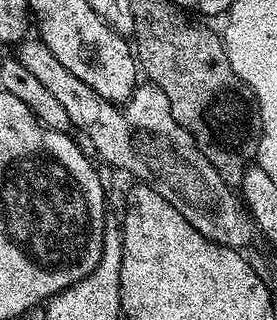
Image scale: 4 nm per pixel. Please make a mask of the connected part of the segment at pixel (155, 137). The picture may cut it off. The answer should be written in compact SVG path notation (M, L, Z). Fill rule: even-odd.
M28 37L18 44L17 50L17 58L21 65L25 65L25 68L57 97L57 101L68 113L72 128L75 131L79 130L95 146L96 156L99 154L111 167L120 167L121 170L128 171L142 186L152 187L154 191L161 193L161 197L169 201L169 205L173 205L173 209L177 209L177 213L181 213L181 217L185 217L185 221L189 221L189 225L193 225L197 233L214 243L220 243L222 247L243 249L251 238L256 238L255 224L251 222L251 216L242 198L236 192L235 195L231 192L234 191L232 184L225 182L221 173L213 169L205 153L201 153L197 141L193 141L193 137L175 120L169 109L169 97L165 97L165 93L157 84L150 81L140 82L125 104L127 115L123 115L122 106L102 99L93 89L89 89L89 85L85 85L85 81L73 77L73 73L69 73L69 69L65 69L65 65L61 65L61 61L53 57L53 53L43 44L42 39Z

